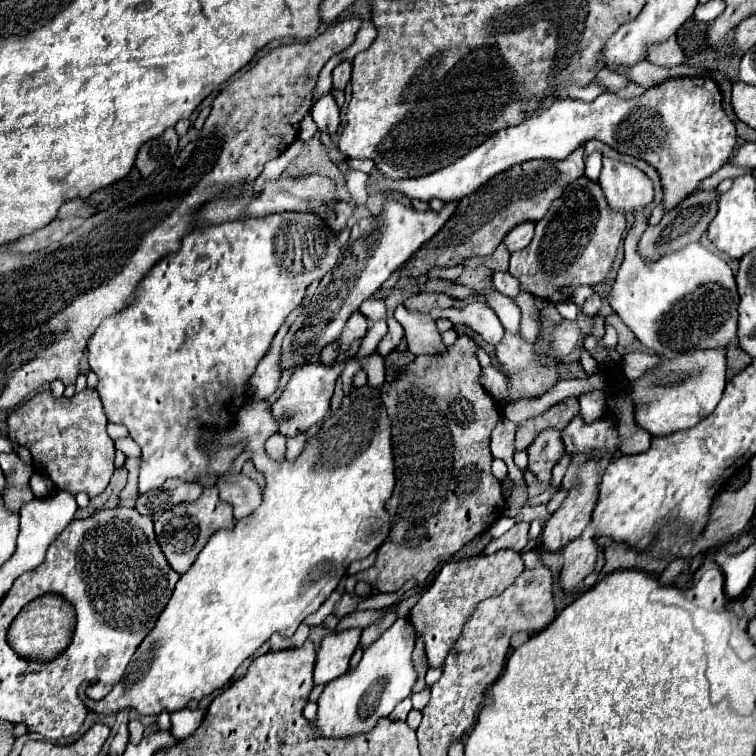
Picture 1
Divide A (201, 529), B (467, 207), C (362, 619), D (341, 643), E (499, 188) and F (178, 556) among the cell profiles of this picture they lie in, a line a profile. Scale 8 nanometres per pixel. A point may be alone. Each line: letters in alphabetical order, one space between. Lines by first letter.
A F
B E
C
D

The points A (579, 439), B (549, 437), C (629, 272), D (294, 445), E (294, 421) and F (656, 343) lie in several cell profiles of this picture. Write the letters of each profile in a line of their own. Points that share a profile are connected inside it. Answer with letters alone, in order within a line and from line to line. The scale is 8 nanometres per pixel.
A
B
C F
D
E

